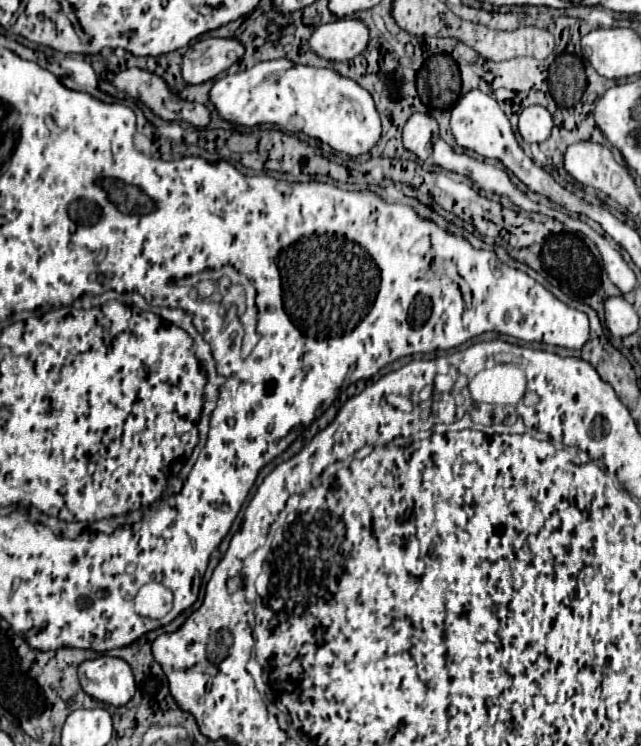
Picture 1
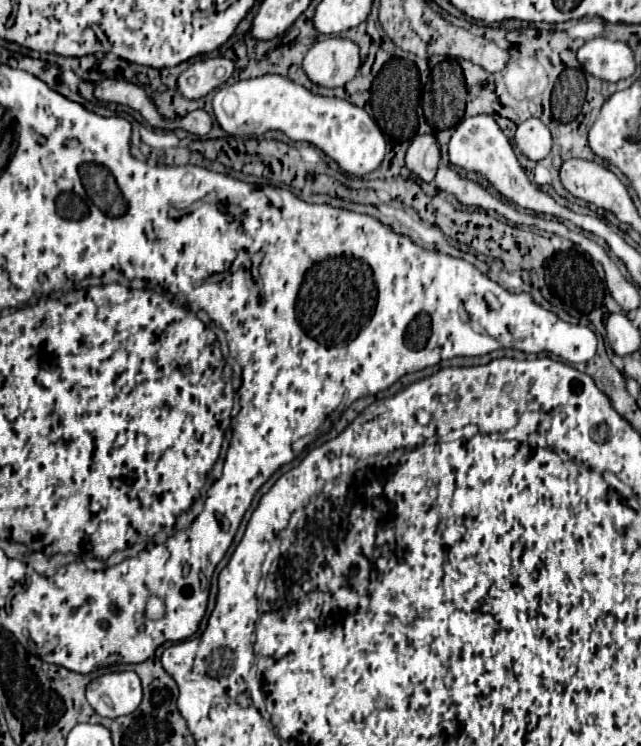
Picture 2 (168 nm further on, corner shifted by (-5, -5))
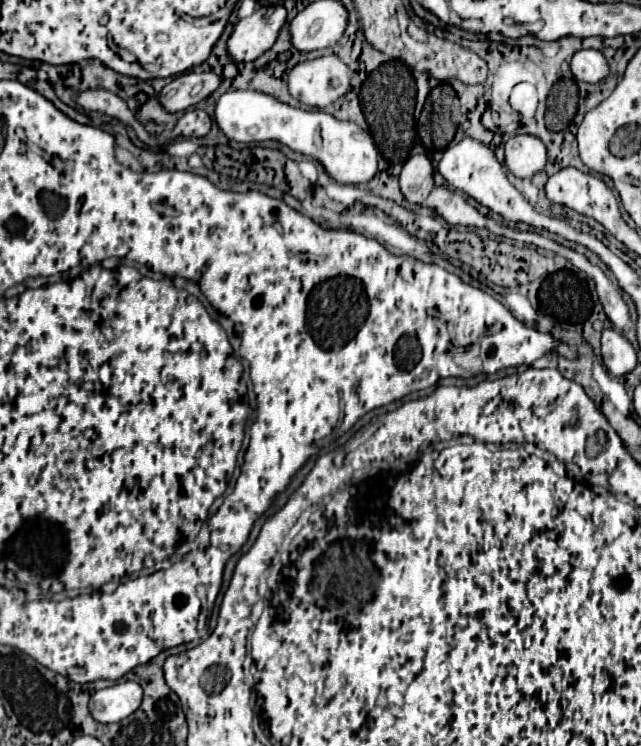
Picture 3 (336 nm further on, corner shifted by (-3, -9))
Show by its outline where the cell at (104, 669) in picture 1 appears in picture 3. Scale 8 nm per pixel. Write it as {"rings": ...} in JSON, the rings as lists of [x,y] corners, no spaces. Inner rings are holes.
{"rings":[[[135,681],[117,683],[95,691],[89,701],[89,711],[99,723],[117,723],[139,709],[141,697],[143,691]]]}

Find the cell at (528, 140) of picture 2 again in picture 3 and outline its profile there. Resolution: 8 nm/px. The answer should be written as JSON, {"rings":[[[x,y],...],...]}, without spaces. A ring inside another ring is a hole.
{"rings":[[[515,135],[505,143],[505,167],[521,179],[539,173],[547,163],[547,149],[535,135]]]}

